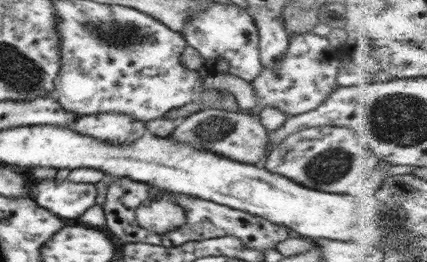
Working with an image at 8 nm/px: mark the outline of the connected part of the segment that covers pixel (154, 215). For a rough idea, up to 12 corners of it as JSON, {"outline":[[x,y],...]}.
{"outline":[[168,192],[146,199],[138,224],[164,234],[186,223],[184,205]]}

